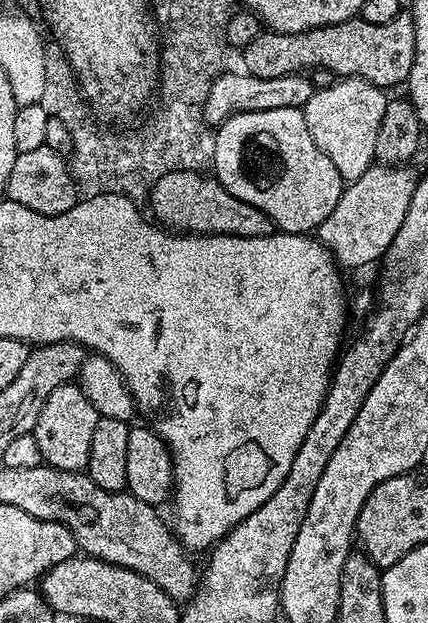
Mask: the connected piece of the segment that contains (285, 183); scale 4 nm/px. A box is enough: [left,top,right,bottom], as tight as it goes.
[212,107,343,235]

